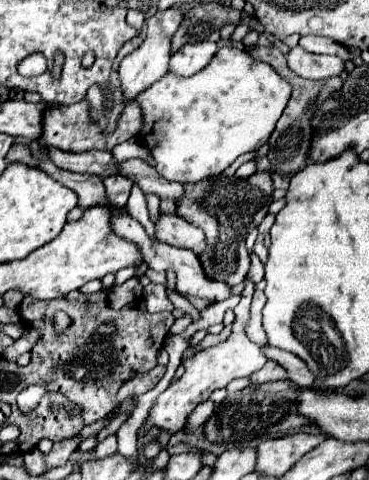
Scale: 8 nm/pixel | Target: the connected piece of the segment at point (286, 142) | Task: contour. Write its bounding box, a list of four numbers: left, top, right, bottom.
[249,46,341,174]

